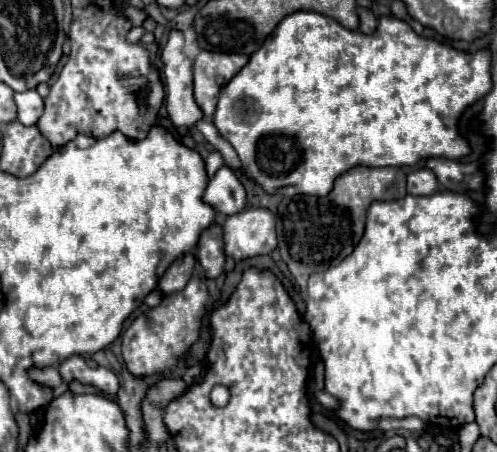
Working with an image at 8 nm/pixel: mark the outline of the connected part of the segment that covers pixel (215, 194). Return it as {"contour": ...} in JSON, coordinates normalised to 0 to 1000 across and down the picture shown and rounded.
{"contour":[[[449,365],[421,400],[408,445],[421,449],[425,458],[433,458],[433,467],[441,467],[449,476],[473,476],[493,462],[497,423],[493,423],[489,405],[481,400],[481,392],[461,369]]]}

